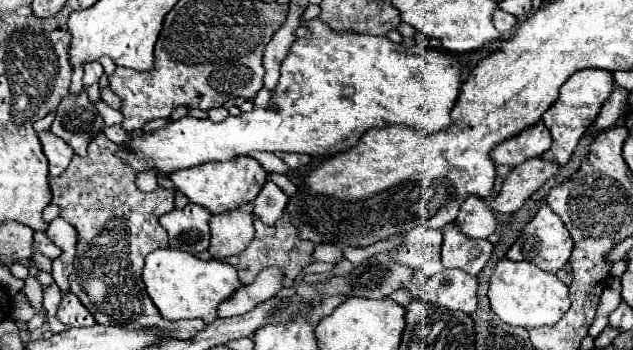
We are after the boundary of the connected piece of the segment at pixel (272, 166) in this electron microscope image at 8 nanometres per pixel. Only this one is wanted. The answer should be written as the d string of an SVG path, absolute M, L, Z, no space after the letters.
M253 152L253 154L249 154L249 156L253 156L267 172L287 174L287 170L289 170L289 168L283 164L283 160L277 158L275 154L271 154L271 152Z

